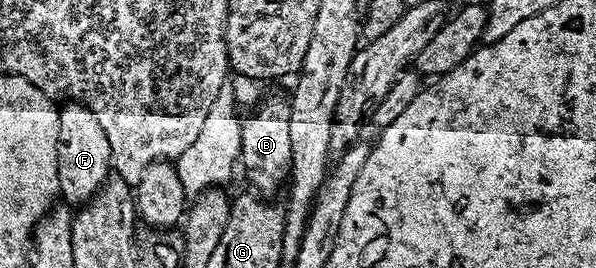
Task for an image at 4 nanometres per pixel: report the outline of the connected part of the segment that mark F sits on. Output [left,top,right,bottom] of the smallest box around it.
[58,103,112,207]

